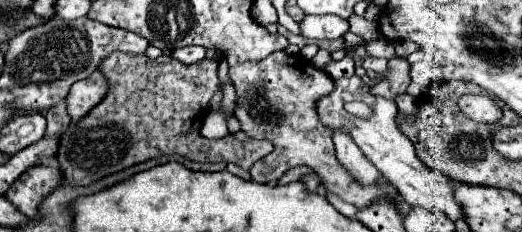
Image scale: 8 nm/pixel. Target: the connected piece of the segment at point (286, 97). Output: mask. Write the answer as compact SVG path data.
M277 52L277 56L267 56L257 62L241 62L229 70L229 76L237 90L237 100L243 100L243 106L237 106L235 116L241 120L243 132L251 138L265 138L275 144L275 152L257 160L251 166L251 178L255 182L273 182L279 180L281 174L293 166L309 166L327 192L337 194L341 200L355 204L357 208L367 206L373 198L383 194L391 194L397 198L401 214L409 210L409 206L399 198L399 194L391 186L357 186L357 182L345 172L345 168L335 158L335 148L331 142L333 132L323 126L315 112L315 102L333 90L333 78L309 64L301 54L285 54Z

